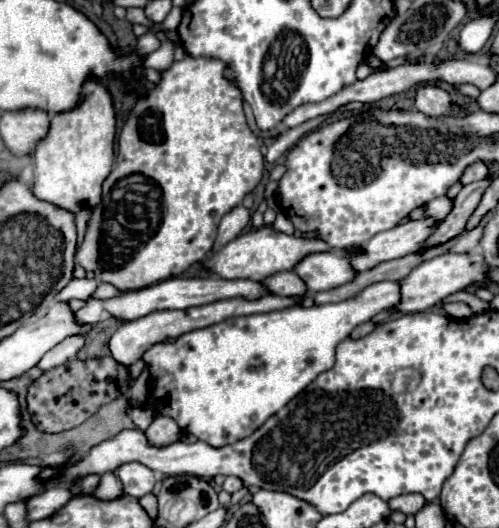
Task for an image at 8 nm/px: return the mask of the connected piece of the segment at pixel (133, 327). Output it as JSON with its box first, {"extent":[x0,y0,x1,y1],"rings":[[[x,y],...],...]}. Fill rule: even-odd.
{"extent":[110,294,300,366],"rings":[[[268,294],[262,296],[260,300],[244,300],[244,298],[232,298],[232,300],[218,300],[212,304],[204,304],[204,306],[194,306],[194,308],[186,308],[186,310],[156,310],[150,312],[142,318],[130,320],[126,324],[122,324],[114,336],[110,338],[110,352],[116,360],[120,360],[120,364],[124,366],[132,366],[138,358],[142,358],[142,354],[152,348],[158,342],[166,342],[166,340],[176,340],[178,336],[198,330],[198,328],[206,328],[212,324],[218,324],[220,320],[232,318],[232,316],[248,316],[248,314],[258,314],[258,312],[272,312],[272,310],[282,310],[288,306],[296,306],[300,298],[280,298],[276,294]]]}

